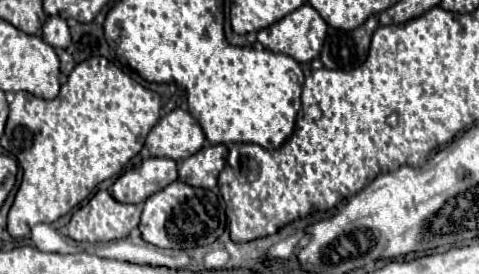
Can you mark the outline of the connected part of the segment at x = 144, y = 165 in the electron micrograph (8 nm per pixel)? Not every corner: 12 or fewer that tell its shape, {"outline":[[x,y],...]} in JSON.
{"outline":[[148,157],[112,185],[120,203],[142,203],[178,179],[172,159]]}

